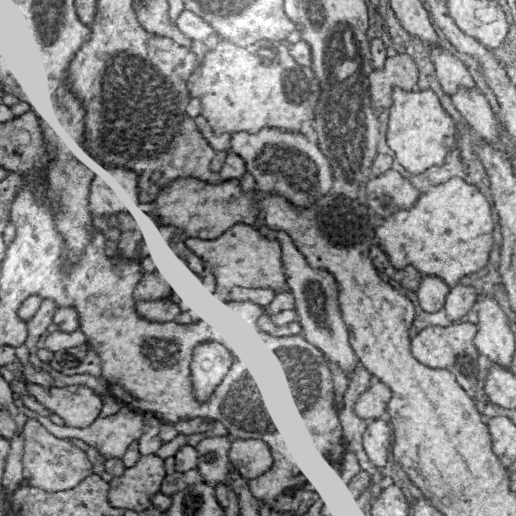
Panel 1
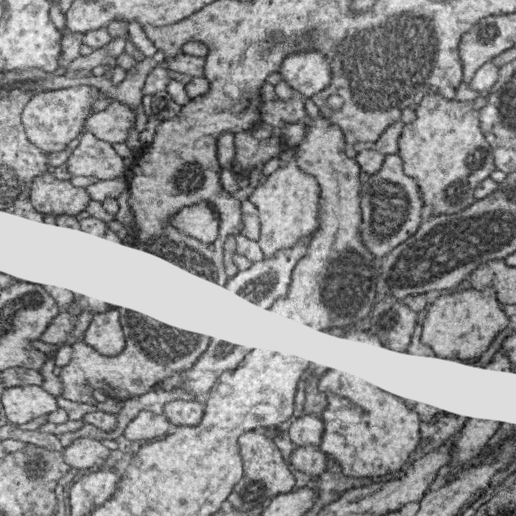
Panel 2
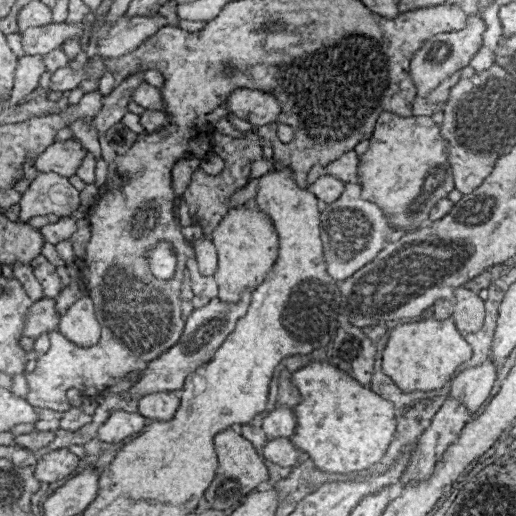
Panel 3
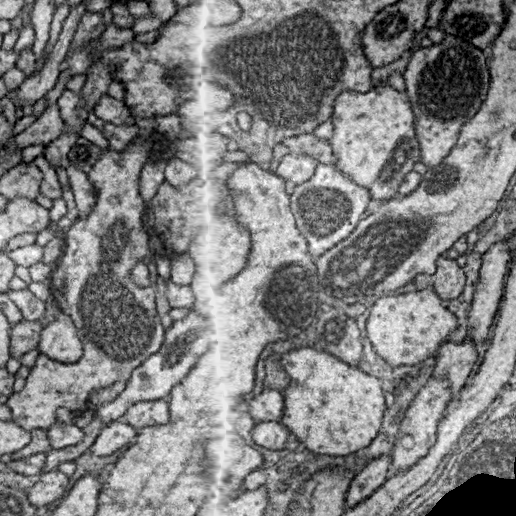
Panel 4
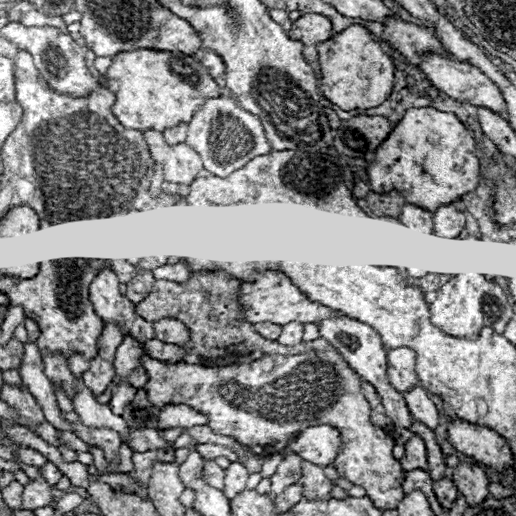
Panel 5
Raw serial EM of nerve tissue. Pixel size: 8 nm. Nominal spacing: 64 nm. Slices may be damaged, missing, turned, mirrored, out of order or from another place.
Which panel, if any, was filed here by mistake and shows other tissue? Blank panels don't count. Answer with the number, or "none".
none

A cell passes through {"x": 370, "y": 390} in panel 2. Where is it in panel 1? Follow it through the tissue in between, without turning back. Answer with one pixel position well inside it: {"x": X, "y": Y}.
{"x": 448, "y": 232}

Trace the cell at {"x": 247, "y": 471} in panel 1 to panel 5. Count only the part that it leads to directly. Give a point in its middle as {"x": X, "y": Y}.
{"x": 318, "y": 443}

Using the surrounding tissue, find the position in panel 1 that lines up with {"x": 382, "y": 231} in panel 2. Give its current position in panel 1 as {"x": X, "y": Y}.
{"x": 304, "y": 173}

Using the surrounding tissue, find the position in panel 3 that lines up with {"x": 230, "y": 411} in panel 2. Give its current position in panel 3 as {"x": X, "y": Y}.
{"x": 204, "y": 405}

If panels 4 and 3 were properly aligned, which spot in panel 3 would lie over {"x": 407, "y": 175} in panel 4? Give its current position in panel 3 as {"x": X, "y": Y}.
{"x": 439, "y": 204}

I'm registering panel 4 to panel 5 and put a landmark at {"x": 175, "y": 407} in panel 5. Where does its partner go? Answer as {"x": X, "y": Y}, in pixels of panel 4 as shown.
{"x": 95, "y": 189}

